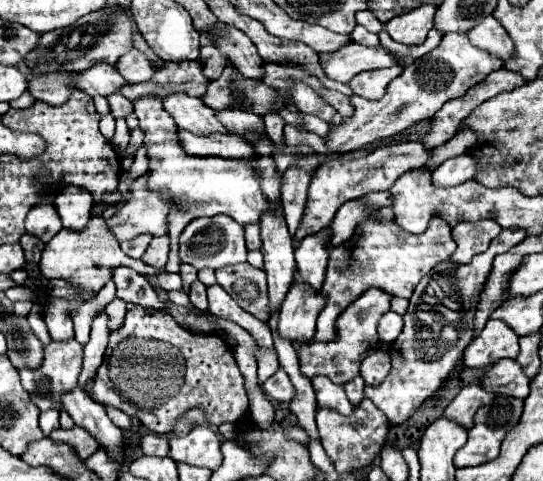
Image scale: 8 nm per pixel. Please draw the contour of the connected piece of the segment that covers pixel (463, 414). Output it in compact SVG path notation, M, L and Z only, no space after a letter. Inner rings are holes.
M468 384L460 390L460 394L446 406L444 410L444 418L456 422L458 426L464 426L466 430L472 428L472 416L476 414L478 408L486 406L488 402L492 402L494 394L486 392L484 388L480 388L478 384Z

